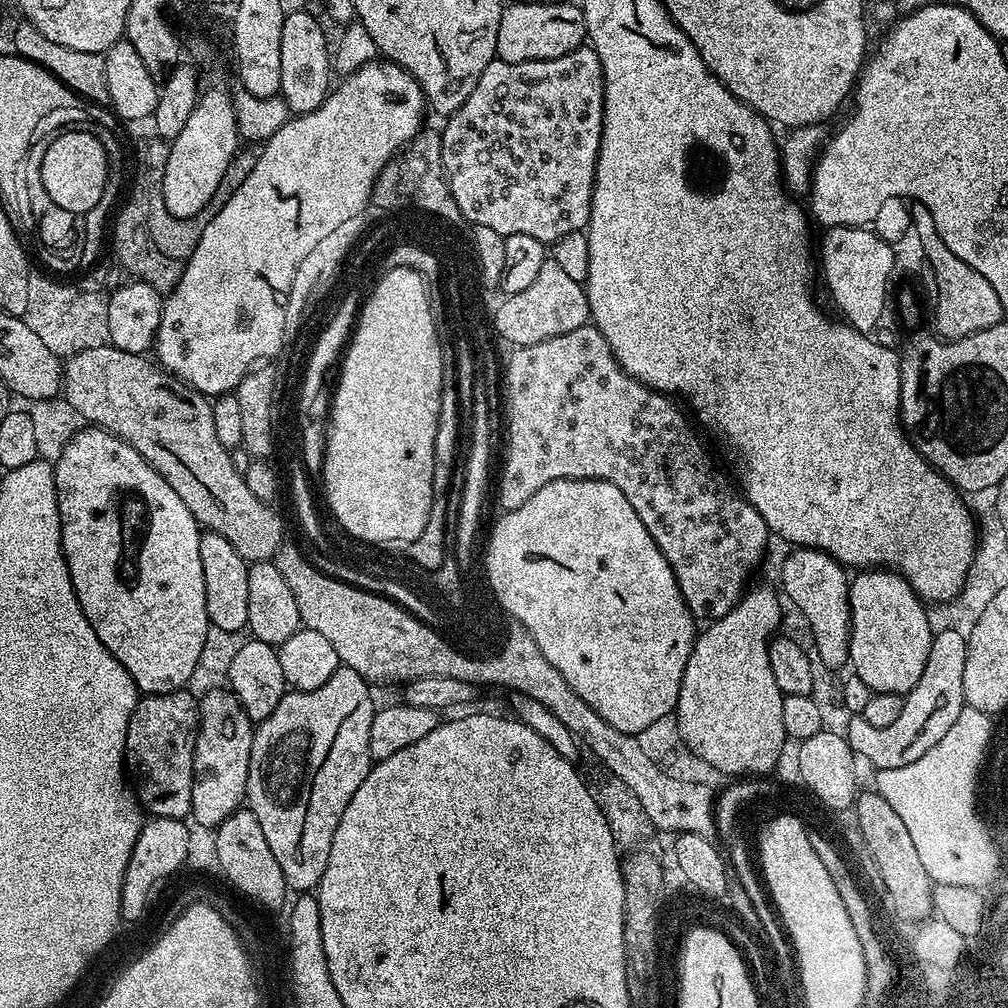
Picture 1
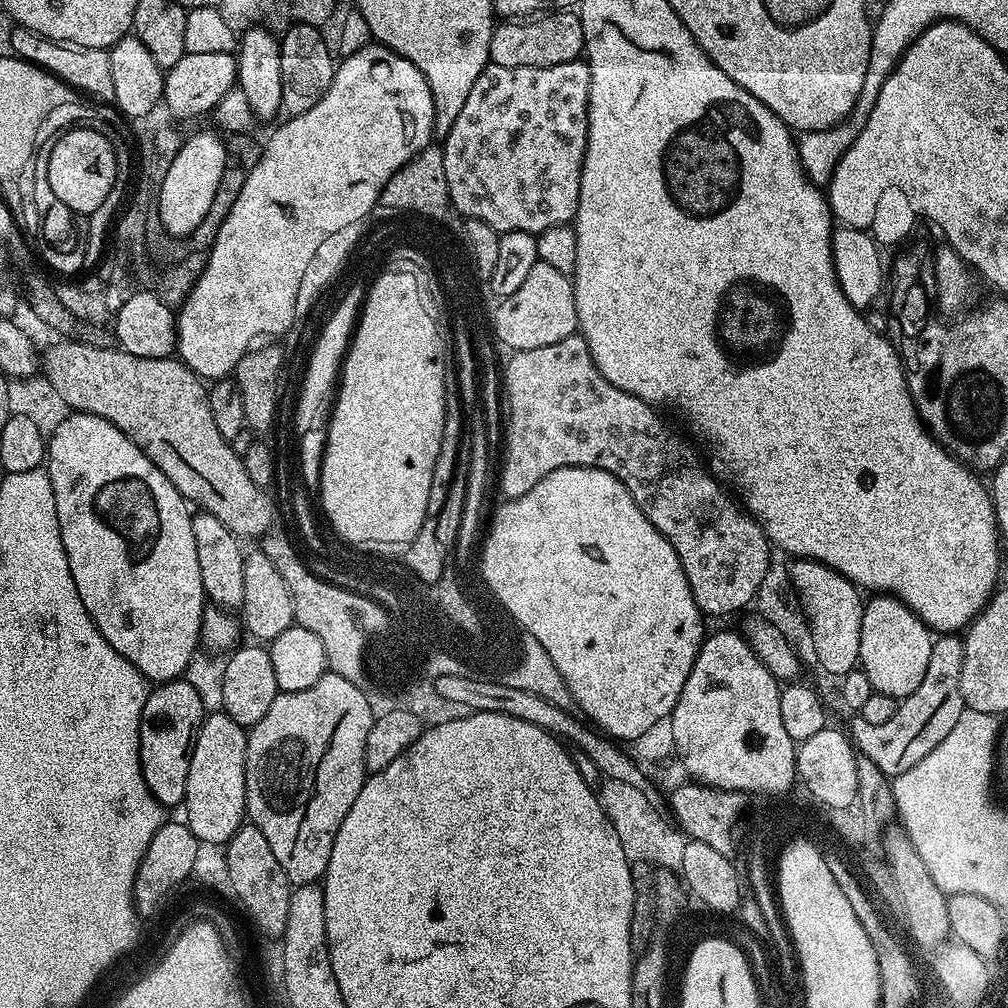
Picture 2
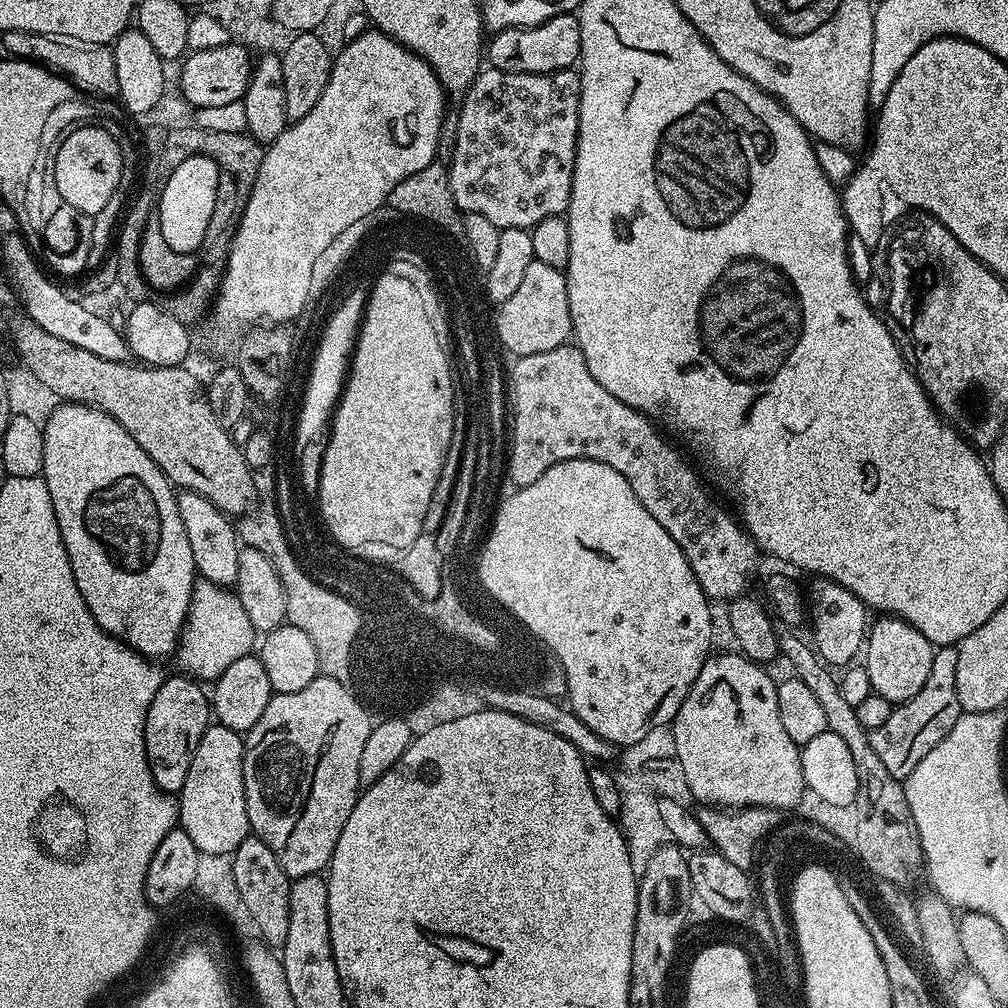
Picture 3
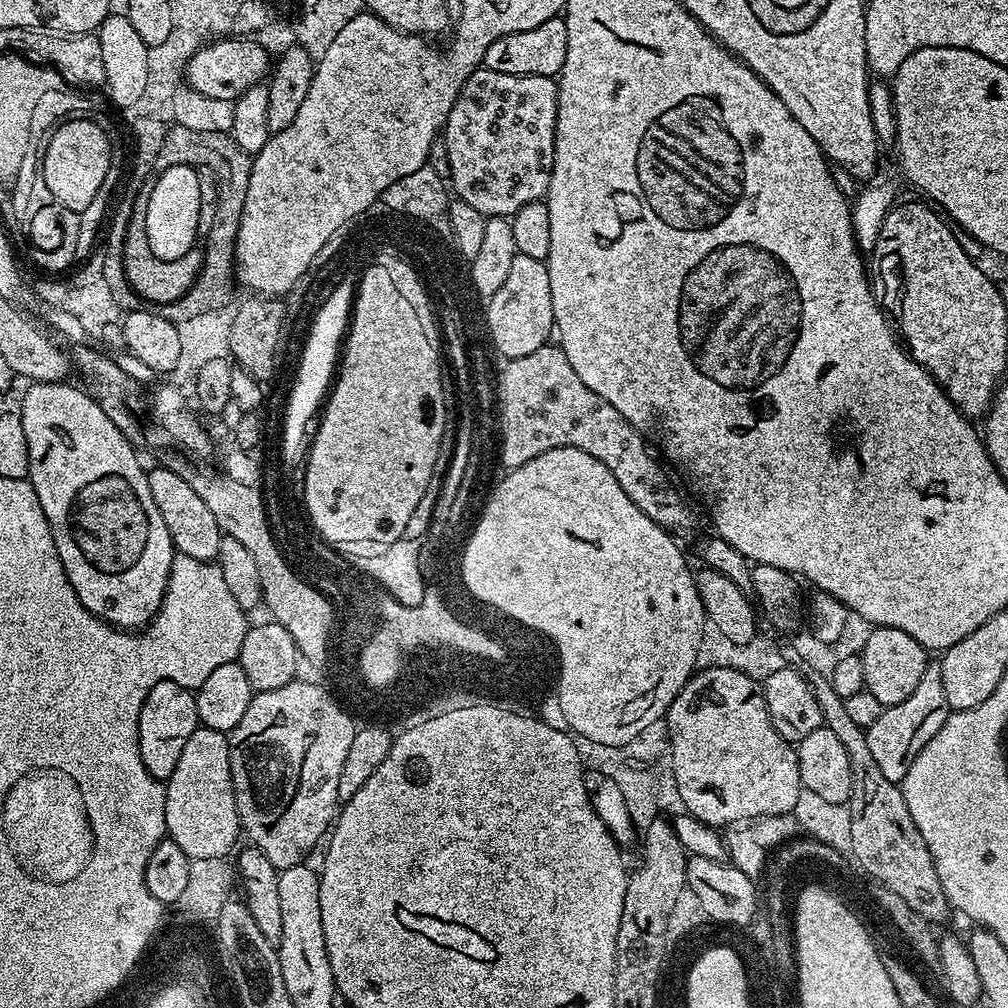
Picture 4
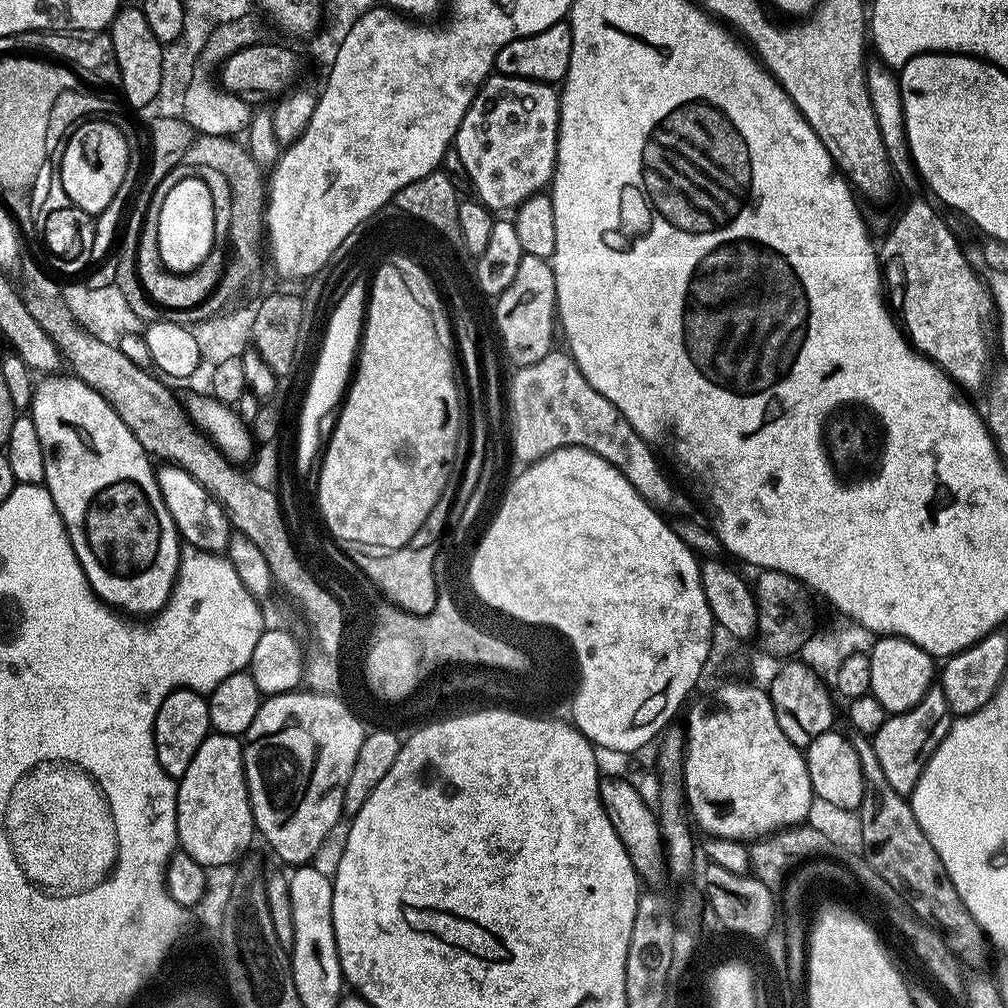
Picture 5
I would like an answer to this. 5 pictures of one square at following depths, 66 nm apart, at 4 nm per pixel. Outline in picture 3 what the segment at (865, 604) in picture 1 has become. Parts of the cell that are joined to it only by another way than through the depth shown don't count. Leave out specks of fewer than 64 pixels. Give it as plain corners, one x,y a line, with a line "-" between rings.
885,615
867,629
866,651
862,656
864,669
870,674
870,686
875,695
886,698
893,706
905,704
930,678
934,646
914,626
895,616

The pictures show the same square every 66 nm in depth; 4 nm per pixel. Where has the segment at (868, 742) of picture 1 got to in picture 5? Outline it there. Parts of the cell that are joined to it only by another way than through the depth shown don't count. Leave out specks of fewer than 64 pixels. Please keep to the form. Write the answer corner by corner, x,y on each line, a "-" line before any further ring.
939,686
929,688
927,694
909,712
897,712
885,719
884,725
870,741
885,780
896,793
910,794
916,789
918,778
924,773
932,751
943,742
949,727
948,703

